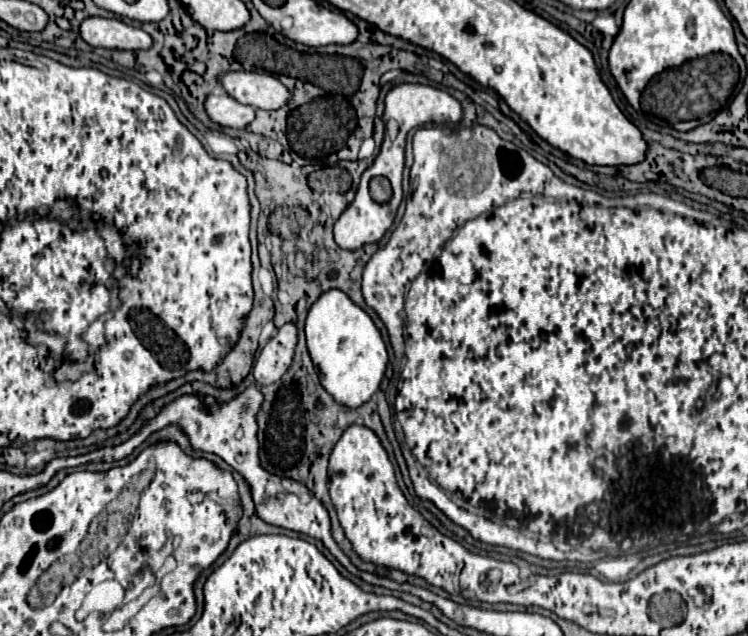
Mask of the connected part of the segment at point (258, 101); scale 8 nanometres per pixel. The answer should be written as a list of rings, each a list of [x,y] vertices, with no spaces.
[[[226,71],[218,81],[230,97],[256,109],[280,109],[290,101],[290,91],[270,73]]]

